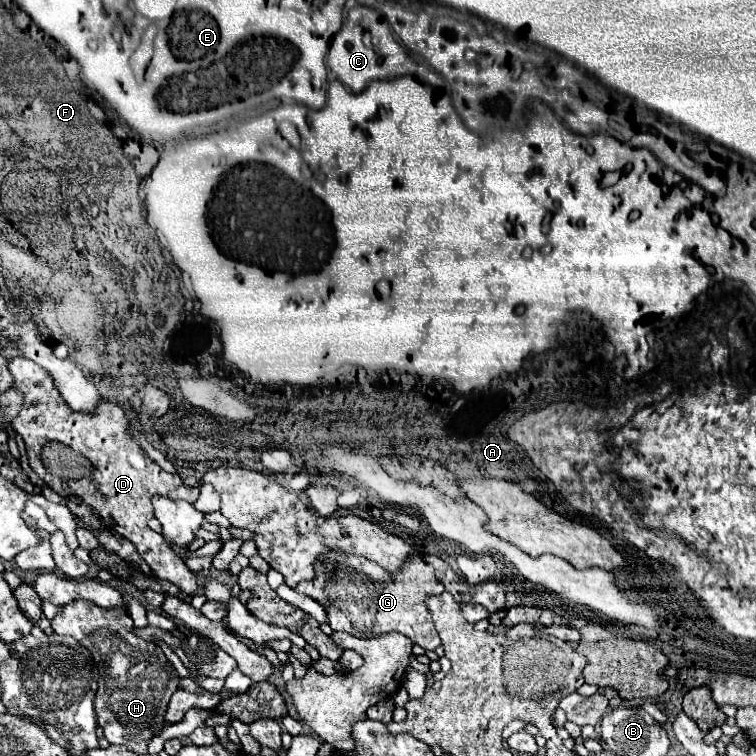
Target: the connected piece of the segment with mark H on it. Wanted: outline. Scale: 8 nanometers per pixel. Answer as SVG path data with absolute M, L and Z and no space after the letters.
M71 601L51 619L57 635L71 635L93 655L99 669L99 689L95 695L97 721L111 745L123 745L137 755L147 753L149 741L167 725L165 711L171 695L179 689L177 671L153 641L133 633L133 619L121 607L101 609L91 601Z

